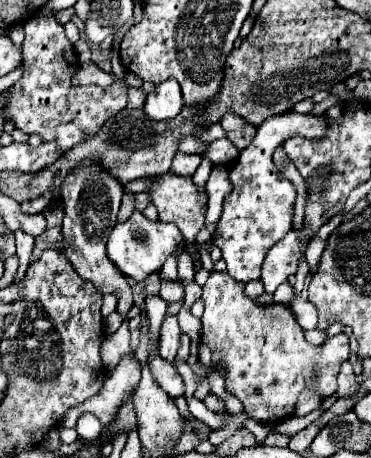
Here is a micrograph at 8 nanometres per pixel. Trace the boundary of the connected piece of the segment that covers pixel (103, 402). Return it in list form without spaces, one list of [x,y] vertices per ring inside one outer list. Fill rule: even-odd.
[[[126,354],[120,364],[108,374],[106,386],[100,390],[100,396],[94,396],[92,400],[86,400],[84,404],[67,410],[61,420],[60,427],[73,428],[76,425],[79,414],[89,412],[98,416],[102,426],[110,426],[114,420],[118,408],[128,400],[132,390],[136,388],[140,380],[140,368],[136,368],[136,358],[132,354]]]

